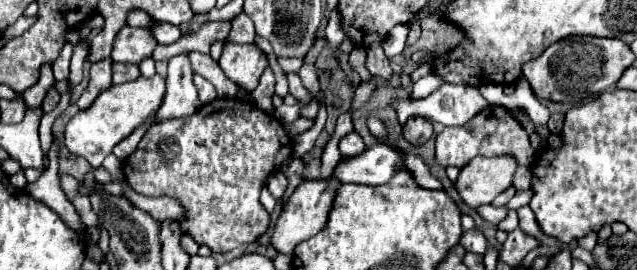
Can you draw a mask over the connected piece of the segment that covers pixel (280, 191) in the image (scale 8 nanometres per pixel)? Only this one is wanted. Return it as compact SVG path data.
M273 172L269 176L269 184L267 184L269 192L273 198L283 198L285 190L287 190L287 178L281 174L281 172Z

